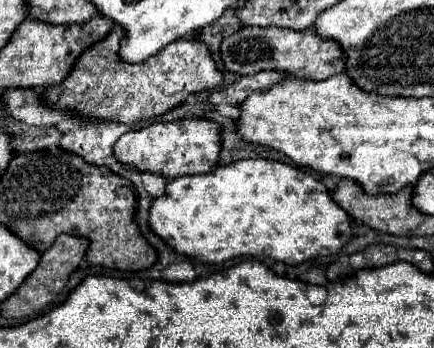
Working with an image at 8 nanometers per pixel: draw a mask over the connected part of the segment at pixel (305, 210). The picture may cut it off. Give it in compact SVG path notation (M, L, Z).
M239 160L239 162L227 164L227 166L215 166L209 174L179 176L179 178L169 180L167 186L165 186L165 194L155 198L151 208L149 208L149 228L151 228L153 234L163 238L165 244L171 246L177 254L185 254L189 258L195 258L199 262L209 262L209 264L217 264L217 262L225 262L225 260L241 258L241 256L245 256L245 258L267 256L267 258L275 258L275 260L281 260L281 262L293 266L293 264L301 264L301 262L305 262L309 258L335 254L353 238L353 220L349 218L349 214L345 214L345 210L335 206L335 202L331 198L331 192L323 186L321 180L313 178L311 174L307 174L307 172L295 168L295 166L289 166L289 164L283 164L283 162L275 162L275 160Z

